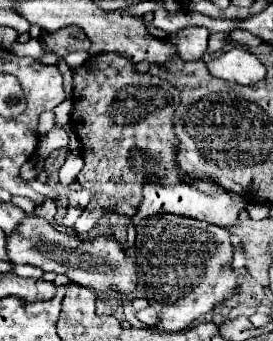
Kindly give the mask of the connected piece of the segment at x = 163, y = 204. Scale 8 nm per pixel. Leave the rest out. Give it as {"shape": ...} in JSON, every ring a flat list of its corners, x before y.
{"shape":[[184,183,174,185,174,187,146,185,144,201,140,203,140,209,138,209,134,219,138,221,138,219,148,217,152,213,170,211,170,213,176,213,176,215,186,215,186,217,192,217,192,219,202,219,206,223,214,223,218,227,226,227,226,225,234,225,234,219,240,213,240,205,242,205,242,199,236,197,236,195,224,193,224,195,218,195,218,197,208,197,208,195,202,195,202,193,194,191,190,185,184,185]]}

